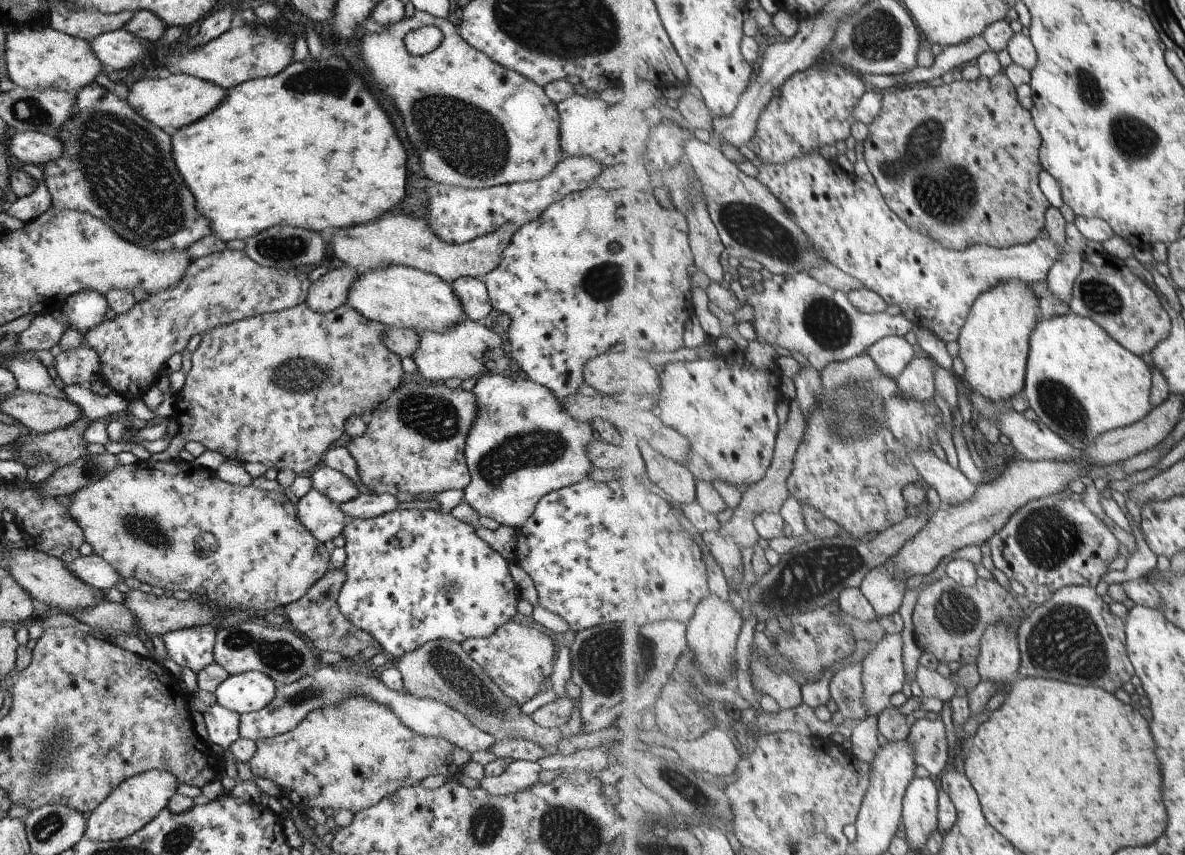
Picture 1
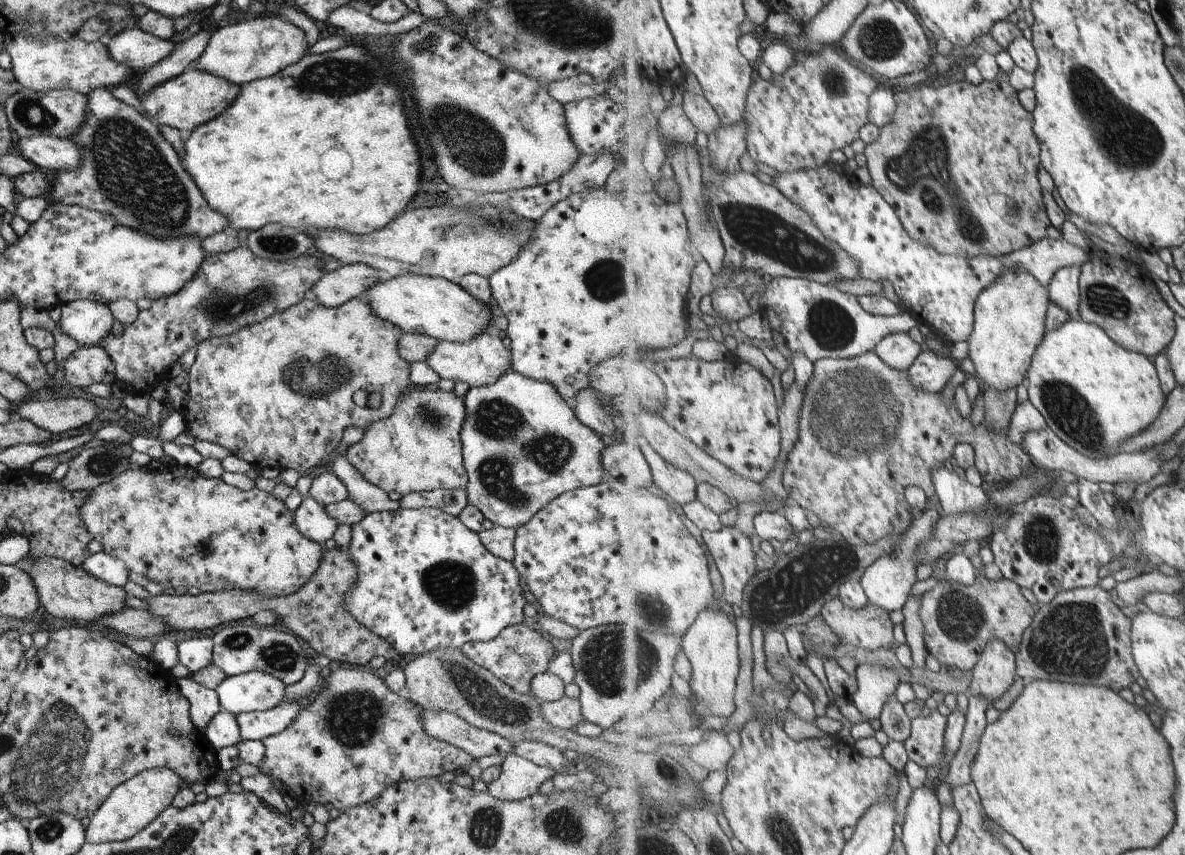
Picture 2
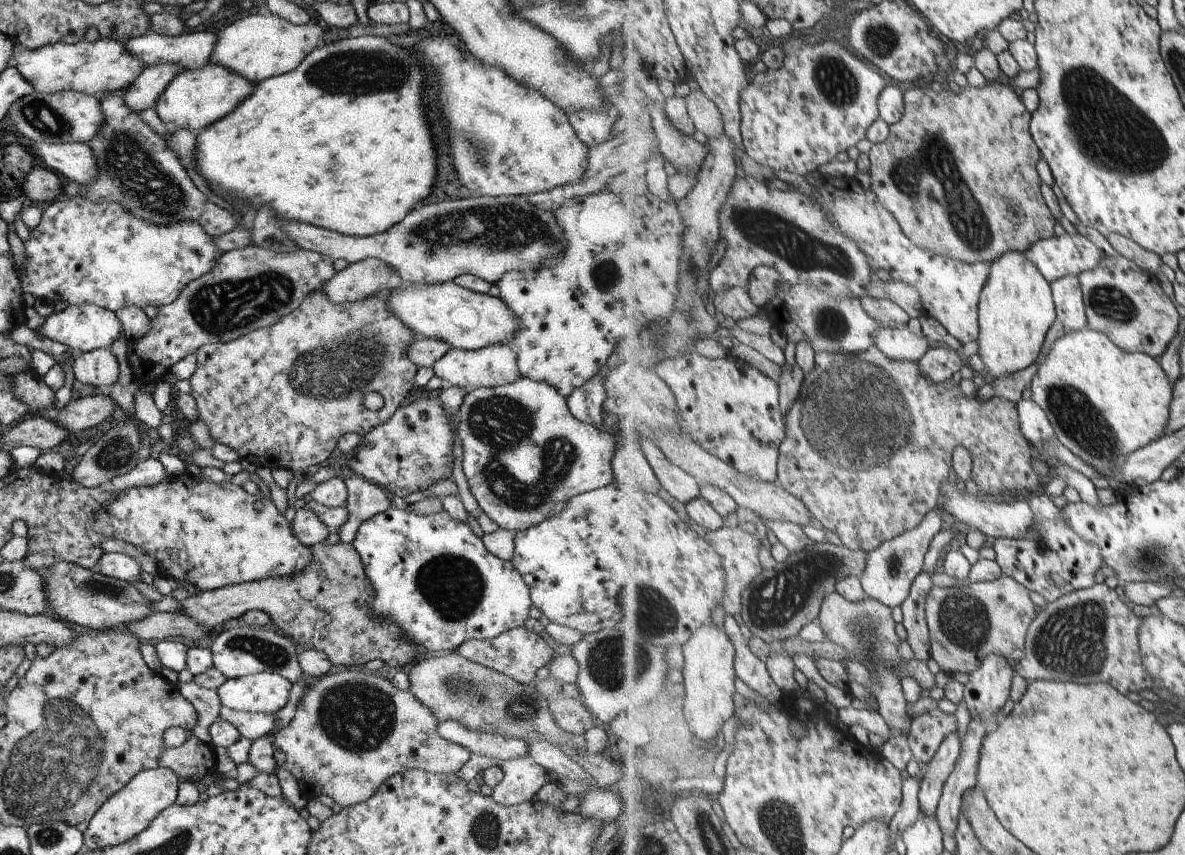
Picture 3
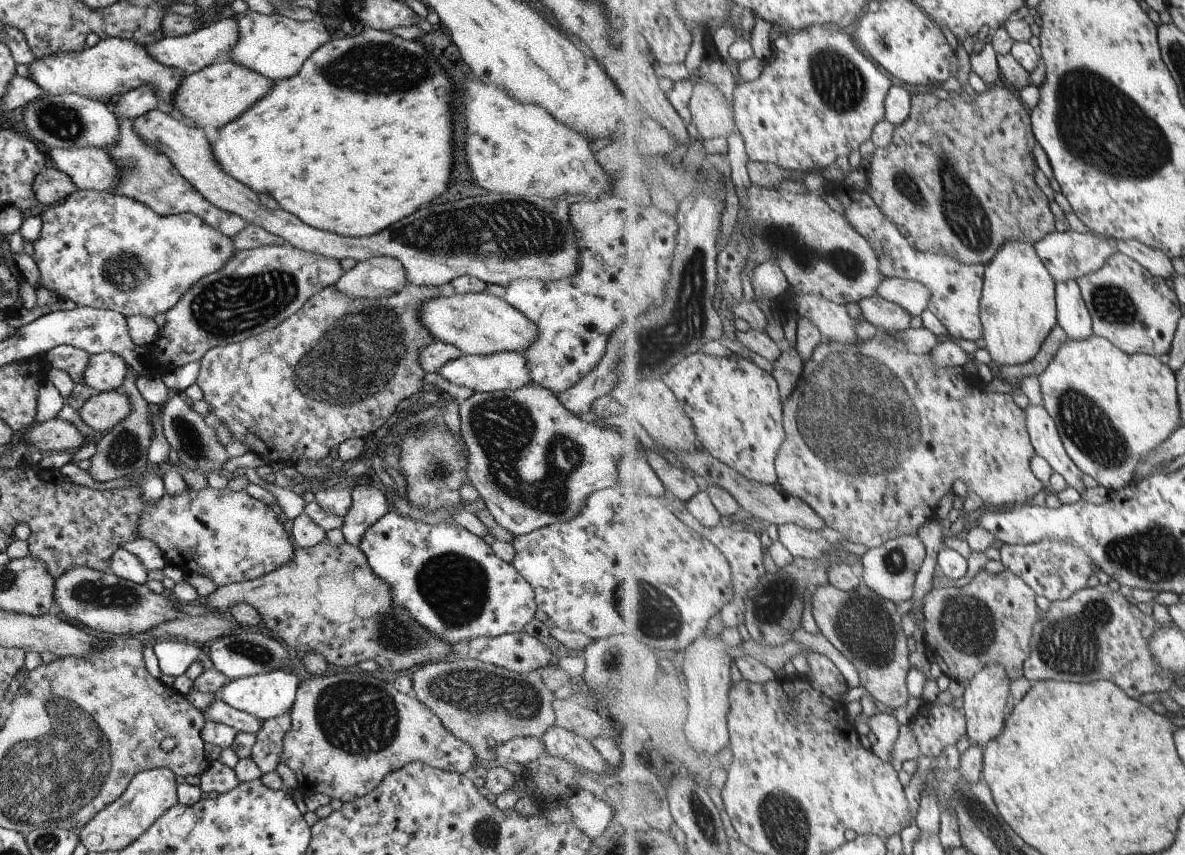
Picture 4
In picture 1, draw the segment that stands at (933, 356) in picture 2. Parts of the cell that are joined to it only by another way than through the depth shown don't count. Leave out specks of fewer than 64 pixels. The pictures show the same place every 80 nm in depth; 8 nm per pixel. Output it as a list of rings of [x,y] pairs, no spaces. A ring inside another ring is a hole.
[[[920,352],[905,372],[895,380],[898,384],[898,393],[917,401],[927,401],[935,396],[935,374],[937,363],[929,355]]]

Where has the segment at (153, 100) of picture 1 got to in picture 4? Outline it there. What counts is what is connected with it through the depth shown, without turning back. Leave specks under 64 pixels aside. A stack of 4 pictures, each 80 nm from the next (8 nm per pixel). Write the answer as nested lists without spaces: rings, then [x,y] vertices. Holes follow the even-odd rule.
[[[229,58],[215,61],[212,65],[182,78],[180,88],[172,101],[172,114],[199,128],[221,128],[241,113],[249,110],[263,98],[274,85],[265,75],[249,67],[233,62]]]

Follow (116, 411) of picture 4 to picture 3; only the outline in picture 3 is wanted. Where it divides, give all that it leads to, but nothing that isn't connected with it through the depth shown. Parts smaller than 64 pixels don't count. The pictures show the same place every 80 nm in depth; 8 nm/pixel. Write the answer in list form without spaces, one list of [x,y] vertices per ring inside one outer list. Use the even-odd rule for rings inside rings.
[[[101,390],[95,395],[70,399],[54,419],[46,414],[50,421],[55,421],[69,433],[74,434],[85,428],[97,428],[97,425],[107,421],[107,418],[113,418],[111,417],[114,414],[113,410],[118,406],[115,400],[106,391]]]

